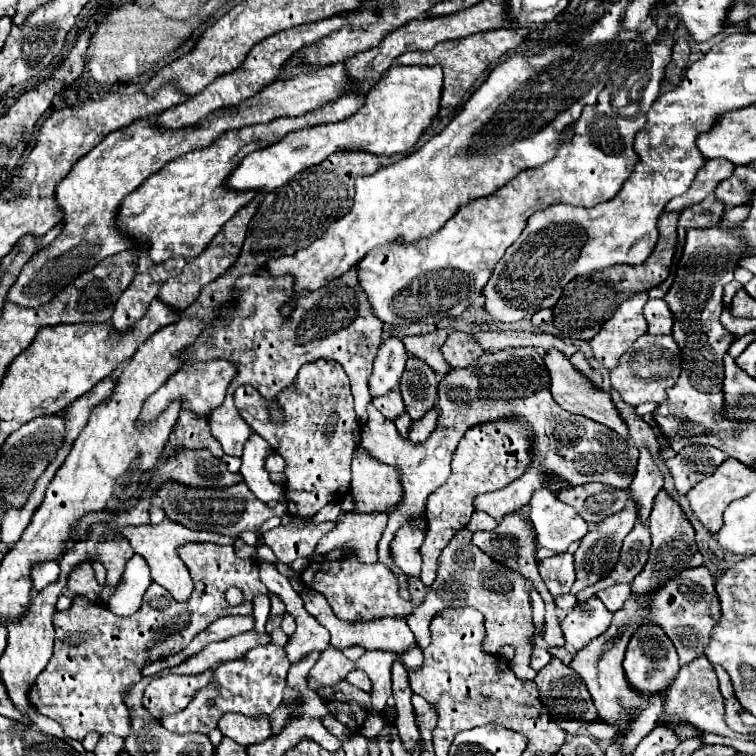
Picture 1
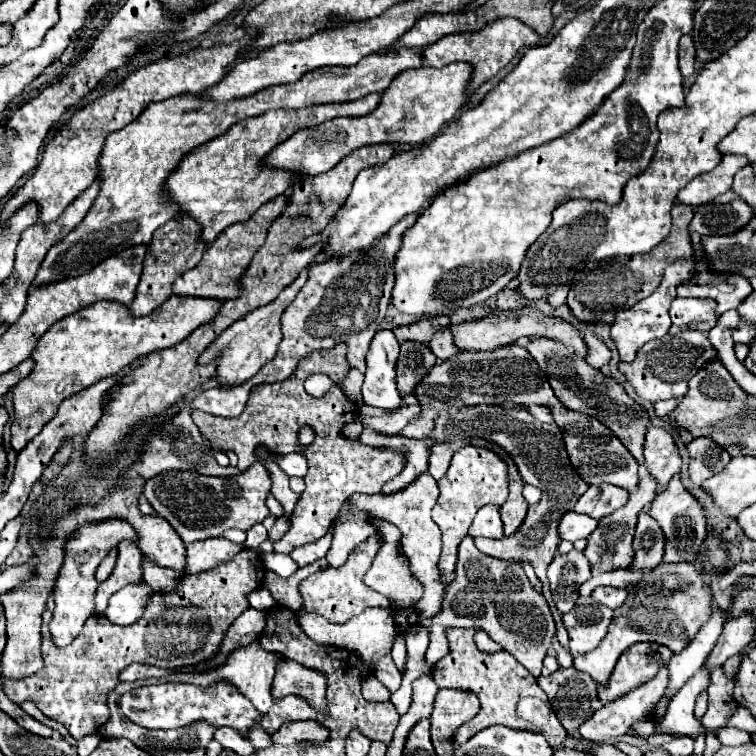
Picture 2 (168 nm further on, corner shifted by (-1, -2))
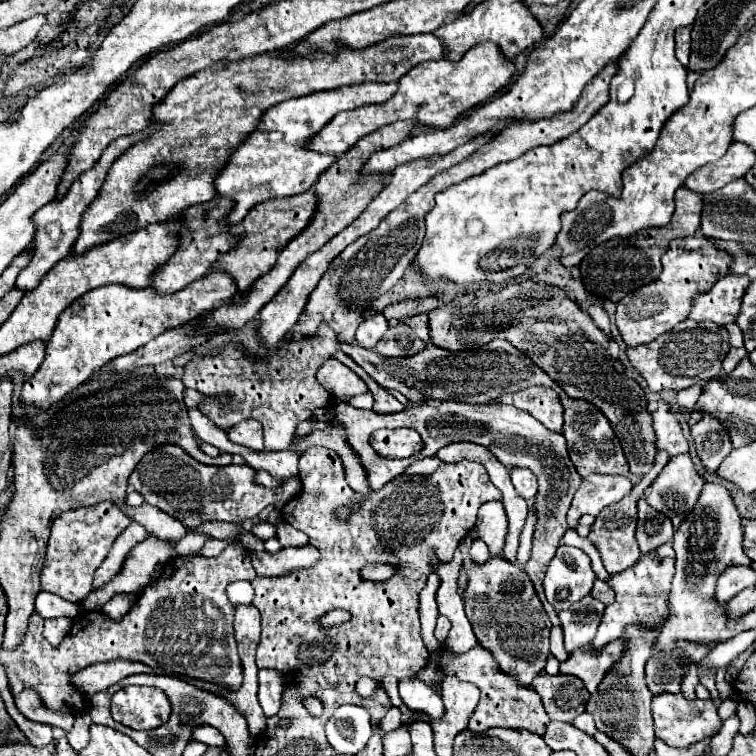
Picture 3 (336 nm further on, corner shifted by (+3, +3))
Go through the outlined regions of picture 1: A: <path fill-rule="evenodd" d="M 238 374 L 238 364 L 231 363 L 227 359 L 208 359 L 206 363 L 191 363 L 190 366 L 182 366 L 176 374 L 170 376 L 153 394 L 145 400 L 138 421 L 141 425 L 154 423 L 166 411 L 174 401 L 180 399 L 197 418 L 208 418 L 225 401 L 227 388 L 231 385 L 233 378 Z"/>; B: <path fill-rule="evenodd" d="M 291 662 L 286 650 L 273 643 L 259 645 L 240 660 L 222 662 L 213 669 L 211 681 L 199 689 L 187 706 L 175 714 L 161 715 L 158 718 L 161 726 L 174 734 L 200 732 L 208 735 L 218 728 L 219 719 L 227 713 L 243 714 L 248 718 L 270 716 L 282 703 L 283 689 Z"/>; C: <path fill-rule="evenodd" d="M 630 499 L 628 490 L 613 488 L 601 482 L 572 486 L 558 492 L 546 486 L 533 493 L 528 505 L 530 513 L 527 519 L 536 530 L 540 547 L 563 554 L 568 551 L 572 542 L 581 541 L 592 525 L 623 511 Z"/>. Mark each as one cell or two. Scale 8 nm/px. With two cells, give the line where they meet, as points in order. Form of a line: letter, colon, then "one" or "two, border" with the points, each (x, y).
A: one
B: one
C: two, border (556, 492), (555, 495), (559, 499), (570, 505), (591, 525)

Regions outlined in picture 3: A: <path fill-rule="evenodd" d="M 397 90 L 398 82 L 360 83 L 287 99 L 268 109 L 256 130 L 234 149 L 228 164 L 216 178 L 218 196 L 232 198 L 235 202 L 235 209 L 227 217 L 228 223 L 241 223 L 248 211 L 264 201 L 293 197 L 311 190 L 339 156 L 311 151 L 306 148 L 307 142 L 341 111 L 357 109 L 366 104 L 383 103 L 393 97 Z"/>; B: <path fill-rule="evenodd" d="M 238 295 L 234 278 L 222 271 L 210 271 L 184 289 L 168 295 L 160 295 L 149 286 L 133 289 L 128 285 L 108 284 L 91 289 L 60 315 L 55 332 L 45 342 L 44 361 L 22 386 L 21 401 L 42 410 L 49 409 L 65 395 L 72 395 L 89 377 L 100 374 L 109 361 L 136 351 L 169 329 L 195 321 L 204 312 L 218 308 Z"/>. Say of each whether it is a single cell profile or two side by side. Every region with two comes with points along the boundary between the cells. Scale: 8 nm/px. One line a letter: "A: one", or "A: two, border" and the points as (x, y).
A: one
B: one

